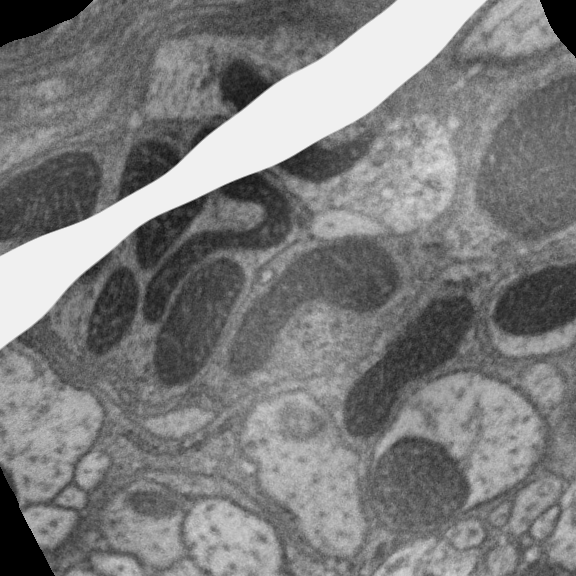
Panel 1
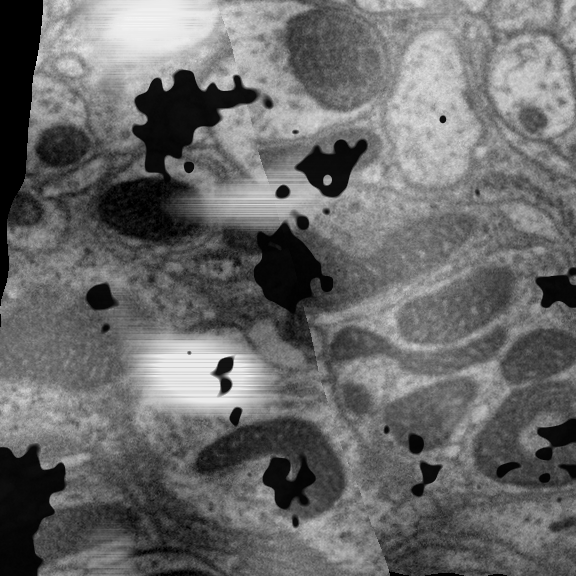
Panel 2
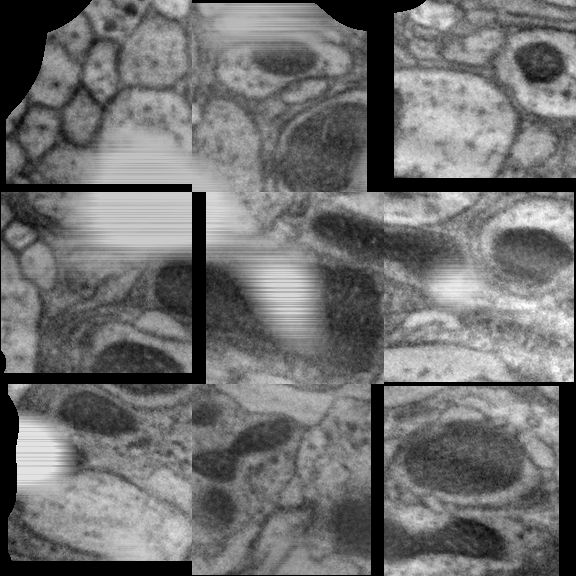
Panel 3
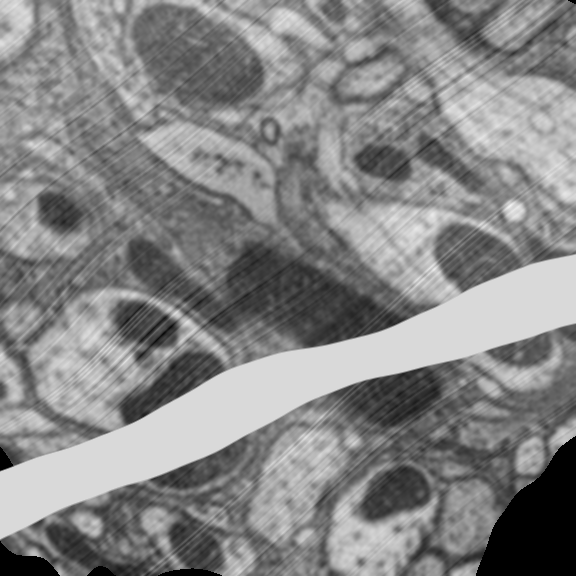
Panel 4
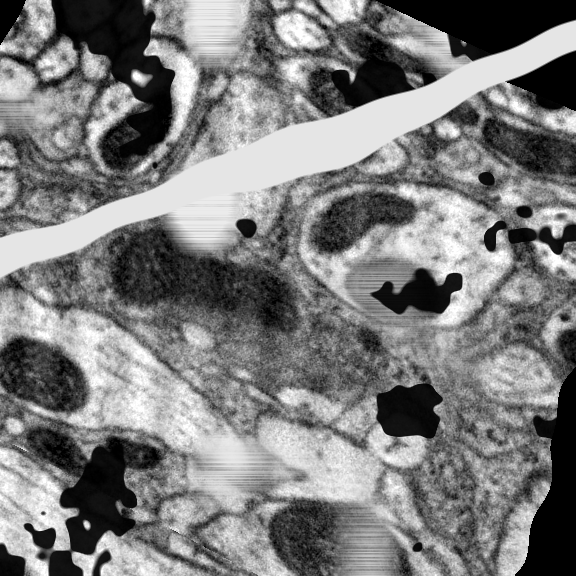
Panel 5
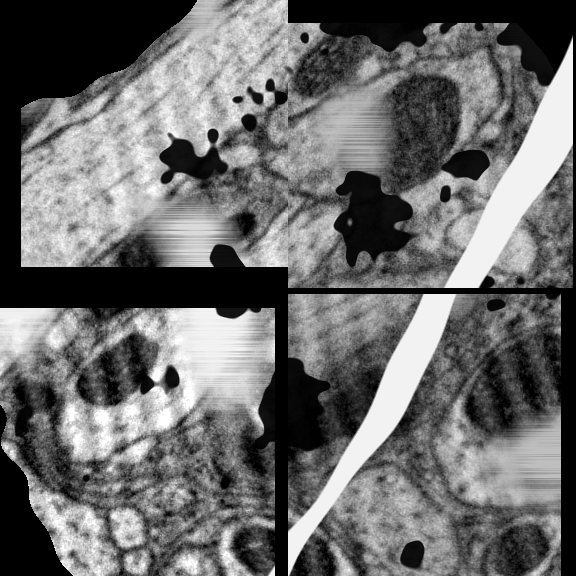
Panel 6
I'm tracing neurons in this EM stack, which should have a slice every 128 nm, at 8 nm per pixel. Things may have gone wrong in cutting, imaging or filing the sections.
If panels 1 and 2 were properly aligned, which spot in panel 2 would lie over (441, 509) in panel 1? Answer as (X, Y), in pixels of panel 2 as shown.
(338, 23)

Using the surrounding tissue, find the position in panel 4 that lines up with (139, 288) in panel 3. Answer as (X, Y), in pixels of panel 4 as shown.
(458, 396)

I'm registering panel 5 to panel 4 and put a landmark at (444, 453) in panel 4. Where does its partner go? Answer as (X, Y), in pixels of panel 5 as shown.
(77, 189)

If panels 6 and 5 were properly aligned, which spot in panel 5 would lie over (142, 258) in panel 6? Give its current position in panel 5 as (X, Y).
(43, 441)

